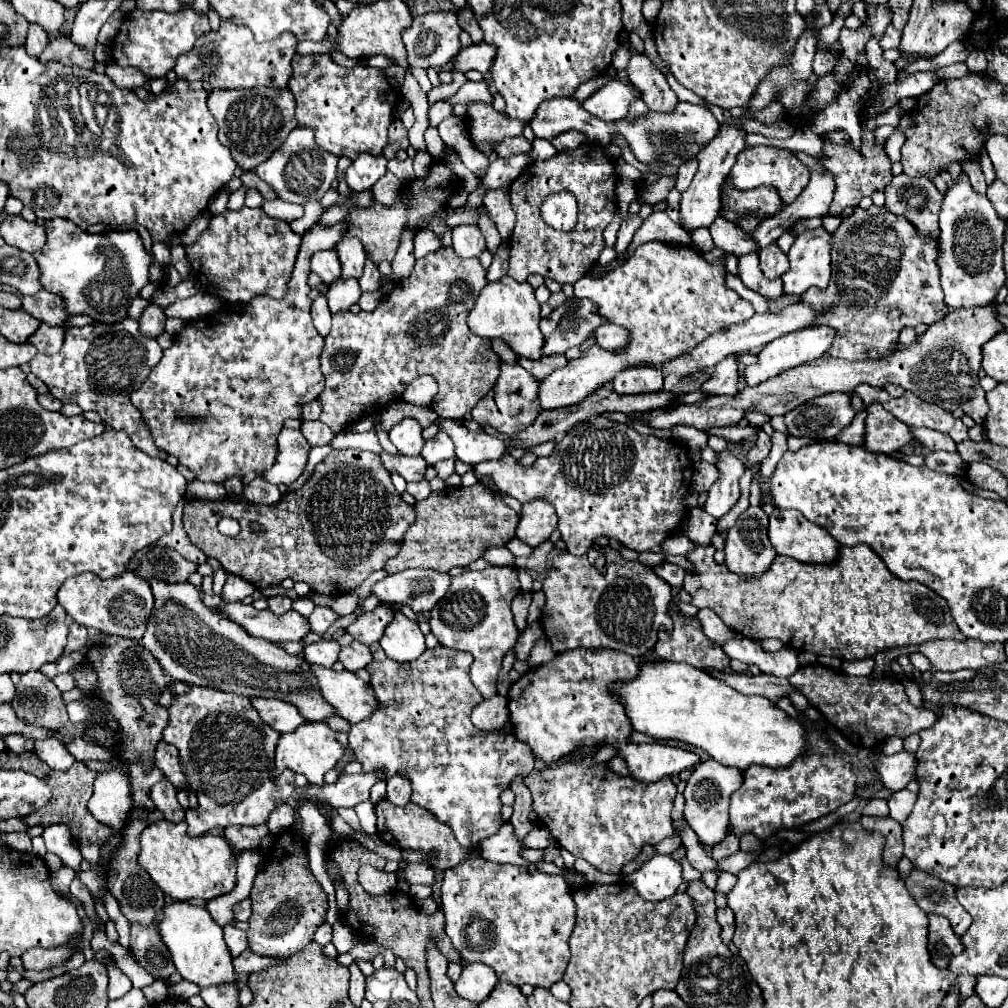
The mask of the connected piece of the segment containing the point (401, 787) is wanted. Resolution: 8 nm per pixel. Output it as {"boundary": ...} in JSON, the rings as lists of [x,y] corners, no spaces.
{"boundary":[[[395,774],[387,780],[387,800],[395,806],[405,806],[411,798],[411,780],[403,774]]]}

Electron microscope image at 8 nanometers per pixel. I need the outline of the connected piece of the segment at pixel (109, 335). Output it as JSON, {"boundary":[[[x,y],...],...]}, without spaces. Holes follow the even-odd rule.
{"boundary":[[[125,318],[113,324],[65,330],[63,348],[53,356],[37,354],[31,360],[31,372],[47,384],[49,392],[57,400],[73,402],[83,410],[97,412],[105,424],[115,430],[123,430],[129,436],[139,436],[139,442],[145,442],[143,434],[147,432],[147,444],[151,446],[153,434],[143,420],[141,410],[131,404],[129,394],[141,386],[141,382],[151,372],[151,366],[159,362],[161,352],[163,350],[157,340],[143,336],[139,332],[139,324],[131,318]],[[117,372],[119,376],[113,376]]]}

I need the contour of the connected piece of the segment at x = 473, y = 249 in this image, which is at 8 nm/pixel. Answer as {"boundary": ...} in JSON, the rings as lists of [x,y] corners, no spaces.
{"boundary":[[[455,226],[453,248],[461,258],[479,258],[485,252],[485,238],[477,226]]]}

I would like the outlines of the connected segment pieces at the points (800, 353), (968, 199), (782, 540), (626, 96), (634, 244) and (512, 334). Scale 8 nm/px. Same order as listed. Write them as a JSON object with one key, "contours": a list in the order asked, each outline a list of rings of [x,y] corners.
{"contours":[[[[811,326],[811,328],[803,328],[803,330],[797,330],[797,332],[789,332],[773,342],[769,342],[759,354],[757,354],[757,364],[753,366],[747,366],[745,368],[745,380],[749,386],[757,386],[785,370],[791,370],[795,366],[801,366],[809,360],[817,360],[817,358],[823,358],[825,352],[831,348],[833,344],[833,338],[835,338],[835,330],[831,326]]],[[[959,174],[947,188],[939,212],[939,254],[937,266],[941,274],[941,288],[949,308],[987,306],[995,300],[999,288],[1005,284],[1003,272],[1003,242],[1007,220],[999,218],[987,194],[979,194],[969,184],[967,174]]],[[[775,510],[769,516],[769,540],[777,554],[809,564],[831,564],[839,554],[839,542],[835,542],[821,526],[809,522],[799,510]]],[[[611,80],[611,82],[603,84],[583,104],[585,104],[587,112],[595,114],[603,122],[617,122],[617,120],[621,120],[627,114],[629,104],[635,98],[637,100],[643,98],[643,94],[641,94],[641,90],[637,86],[633,86],[631,82]]],[[[665,210],[661,212],[653,212],[645,222],[643,226],[635,232],[629,248],[627,248],[627,258],[629,260],[633,256],[633,252],[645,244],[645,242],[651,242],[651,240],[661,240],[661,242],[669,242],[669,244],[675,244],[675,246],[691,246],[691,234],[687,234],[679,224],[675,224]]],[[[503,276],[499,282],[491,282],[481,290],[479,302],[469,314],[469,328],[483,338],[503,338],[517,356],[541,358],[543,334],[539,332],[539,320],[539,302],[535,300],[533,288],[527,282],[515,282]]]]}

